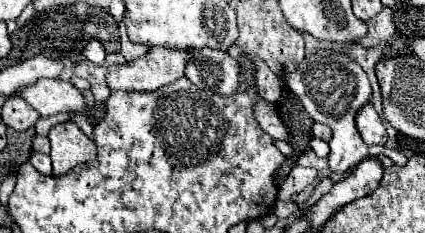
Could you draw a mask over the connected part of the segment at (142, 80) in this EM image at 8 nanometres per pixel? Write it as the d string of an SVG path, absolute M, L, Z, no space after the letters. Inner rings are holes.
M150 49L134 63L110 67L106 81L112 91L156 91L184 77L188 59L186 51Z

